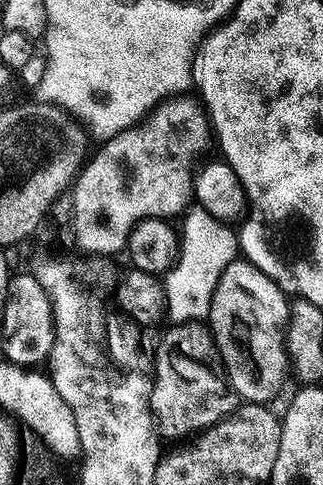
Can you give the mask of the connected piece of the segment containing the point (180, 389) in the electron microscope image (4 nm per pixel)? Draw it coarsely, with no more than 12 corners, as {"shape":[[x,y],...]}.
{"shape":[[175,348],[153,358],[163,438],[201,434],[239,408],[218,365]]}

